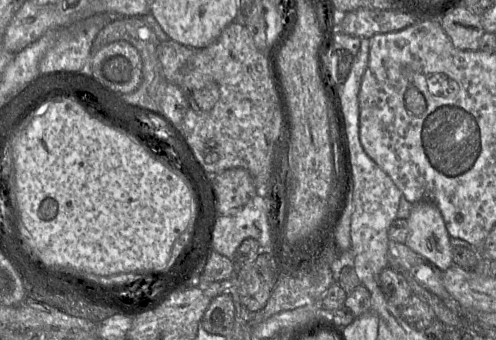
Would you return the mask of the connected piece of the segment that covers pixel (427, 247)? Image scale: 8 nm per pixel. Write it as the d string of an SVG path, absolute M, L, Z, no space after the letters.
M432 202L413 204L408 222L405 244L441 271L453 265L453 246L438 207Z

